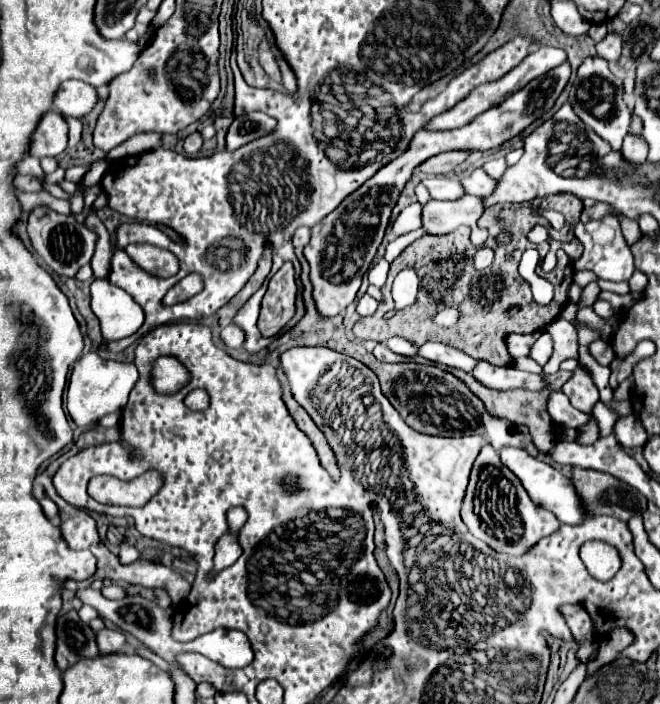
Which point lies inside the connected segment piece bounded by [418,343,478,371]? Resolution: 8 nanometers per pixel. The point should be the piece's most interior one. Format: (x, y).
(436, 352)

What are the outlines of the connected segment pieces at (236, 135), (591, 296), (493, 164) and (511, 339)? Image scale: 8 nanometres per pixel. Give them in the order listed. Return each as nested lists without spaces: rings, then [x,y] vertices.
[[[246,113],[234,119],[234,123],[230,125],[230,131],[226,135],[226,149],[234,151],[266,133],[270,133],[276,127],[276,121],[272,117],[268,117],[266,113]]]
[[[588,283],[586,287],[584,287],[584,293],[582,293],[582,303],[580,303],[580,307],[586,307],[586,305],[592,305],[594,301],[596,301],[596,295],[600,293],[600,287],[598,287],[598,283]]]
[[[496,157],[496,159],[490,159],[490,161],[484,165],[484,169],[486,169],[486,173],[488,173],[490,177],[500,179],[500,177],[504,175],[504,171],[508,169],[508,165],[506,165],[506,159],[504,159],[504,157]]]
[[[510,333],[506,343],[509,354],[513,359],[520,356],[528,356],[530,351],[529,344],[531,345],[530,335]]]

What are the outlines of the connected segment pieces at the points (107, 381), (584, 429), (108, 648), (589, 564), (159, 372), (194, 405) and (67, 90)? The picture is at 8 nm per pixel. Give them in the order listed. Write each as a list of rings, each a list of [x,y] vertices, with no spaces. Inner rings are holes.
[[[94,351],[82,355],[74,367],[72,367],[72,375],[70,375],[70,383],[68,383],[68,413],[72,417],[72,421],[78,427],[88,427],[94,425],[100,417],[114,413],[114,411],[122,411],[122,407],[128,401],[128,395],[132,391],[132,387],[138,381],[138,369],[134,367],[134,363],[116,363],[116,361],[104,361],[100,359]]]
[[[591,414],[590,421],[578,428],[579,432],[576,442],[581,445],[590,445],[599,439],[599,427],[596,419]]]
[[[102,629],[96,635],[96,643],[102,655],[112,655],[112,653],[120,653],[126,649],[126,639],[122,631],[112,631],[112,629]]]
[[[588,541],[580,547],[580,557],[588,573],[598,581],[612,579],[622,567],[622,559],[616,548],[604,541]]]
[[[160,357],[156,361],[154,371],[152,371],[152,385],[156,387],[156,391],[164,395],[176,393],[186,383],[188,383],[188,371],[174,357],[168,357],[168,359]]]
[[[196,389],[188,394],[184,403],[193,411],[203,411],[209,406],[209,395],[203,389]]]
[[[64,81],[54,97],[54,109],[66,117],[84,117],[98,103],[98,93],[84,81]]]

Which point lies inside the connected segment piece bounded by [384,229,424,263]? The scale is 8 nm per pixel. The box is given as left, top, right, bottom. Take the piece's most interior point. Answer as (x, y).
(395, 247)

